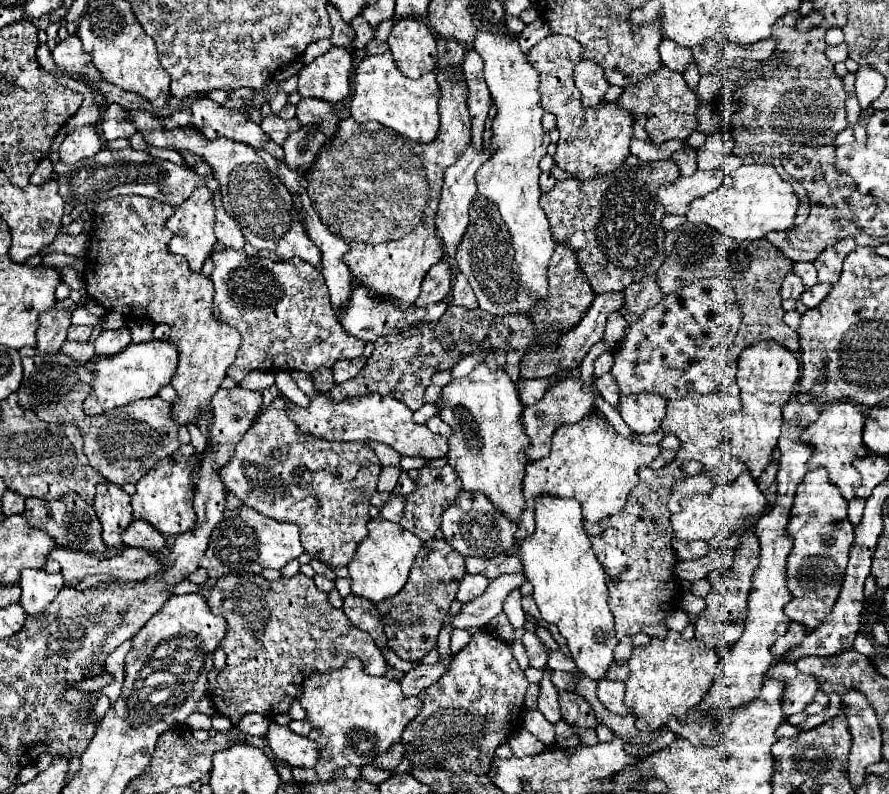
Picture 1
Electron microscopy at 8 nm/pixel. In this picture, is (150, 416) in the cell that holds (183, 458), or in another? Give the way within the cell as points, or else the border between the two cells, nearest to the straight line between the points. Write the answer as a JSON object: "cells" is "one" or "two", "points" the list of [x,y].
{"cells":"two","points":[[135,484],[156,463],[175,453],[181,445]]}

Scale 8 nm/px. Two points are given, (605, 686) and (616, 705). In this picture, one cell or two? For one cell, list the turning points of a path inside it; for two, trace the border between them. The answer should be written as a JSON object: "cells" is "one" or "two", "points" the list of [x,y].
{"cells":"one","points":[[611,699]]}

